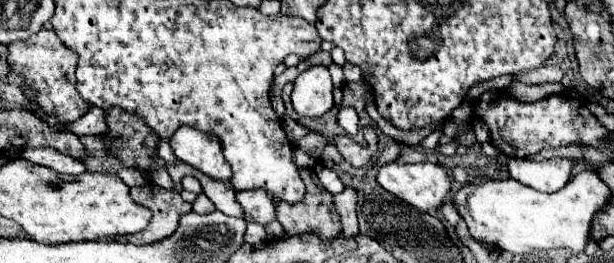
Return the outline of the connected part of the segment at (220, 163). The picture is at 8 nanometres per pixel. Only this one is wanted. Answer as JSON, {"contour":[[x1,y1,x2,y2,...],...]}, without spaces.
{"contour":[[182,126,170,138,170,146,180,162,194,166,214,180,230,180,232,168,228,166,218,138,200,132,192,126]]}

